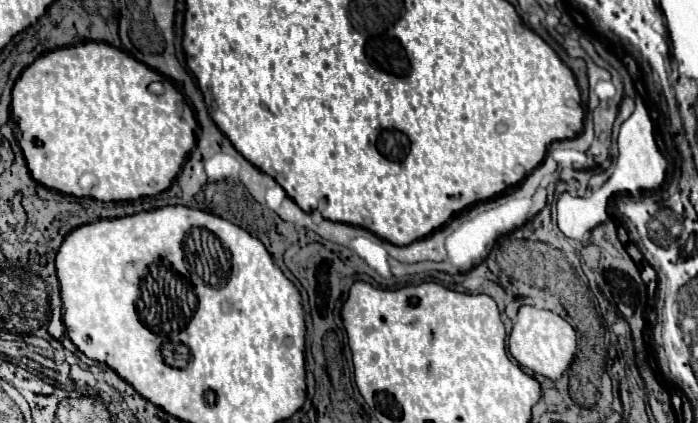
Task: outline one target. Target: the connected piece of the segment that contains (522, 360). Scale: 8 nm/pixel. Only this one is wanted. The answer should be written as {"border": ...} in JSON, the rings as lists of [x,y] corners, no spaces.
{"border":[[[522,306],[518,310],[518,316],[508,340],[508,352],[520,366],[530,368],[532,372],[544,378],[560,380],[576,354],[576,332],[564,318],[560,318],[550,310]]]}

